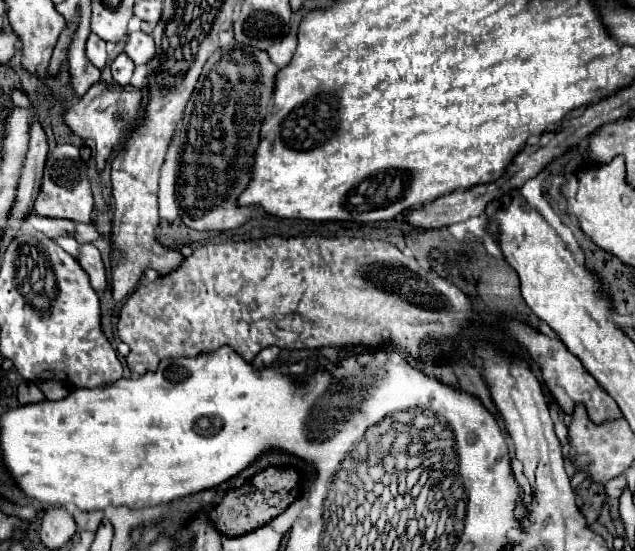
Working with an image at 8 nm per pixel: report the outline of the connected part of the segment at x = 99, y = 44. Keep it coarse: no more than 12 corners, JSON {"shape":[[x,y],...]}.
{"shape":[[89,34],[87,58],[99,70],[107,62],[107,48],[97,34]]}

